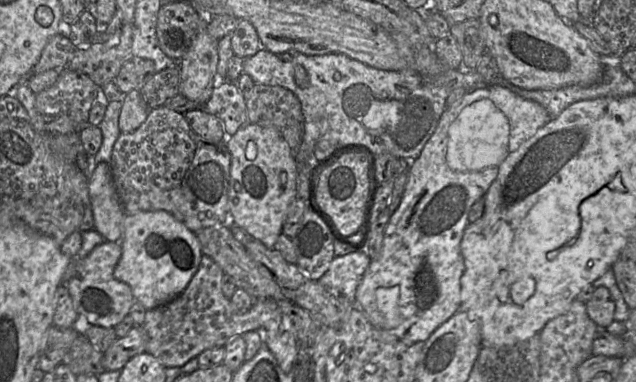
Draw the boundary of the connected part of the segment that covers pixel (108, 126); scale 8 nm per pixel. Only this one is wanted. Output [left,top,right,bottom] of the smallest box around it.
[84,101,121,180]

